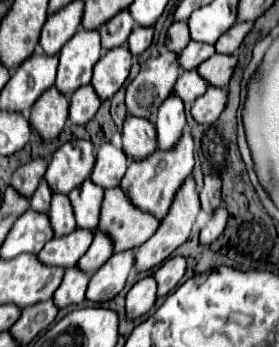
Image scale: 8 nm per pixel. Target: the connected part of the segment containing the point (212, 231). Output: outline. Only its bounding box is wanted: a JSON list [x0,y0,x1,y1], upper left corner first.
[201,205,229,243]

